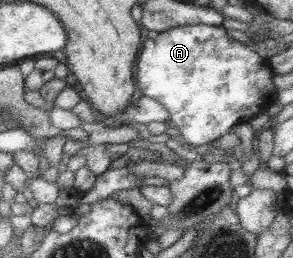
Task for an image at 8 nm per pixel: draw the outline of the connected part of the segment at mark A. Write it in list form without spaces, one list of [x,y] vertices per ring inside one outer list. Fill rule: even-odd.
[[[208,24],[179,25],[163,32],[150,34],[137,57],[137,72],[134,81],[142,96],[155,99],[167,110],[169,122],[179,130],[179,140],[188,145],[205,145],[229,133],[234,125],[247,123],[277,100],[277,89],[273,85],[273,72],[268,59],[262,58],[241,42],[226,34],[222,26]]]

